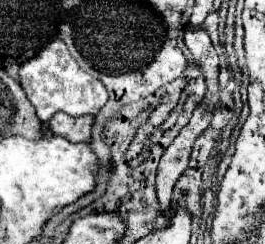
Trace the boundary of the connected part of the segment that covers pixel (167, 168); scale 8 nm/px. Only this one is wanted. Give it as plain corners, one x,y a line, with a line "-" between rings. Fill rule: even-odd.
199,105
193,111
191,121
181,129
181,133
175,137
175,141
165,149
159,169
157,169
157,197
161,203
161,209
169,209
171,205
171,191
175,181
181,177
181,173
187,169
191,147
195,139
207,129
213,115
211,105

